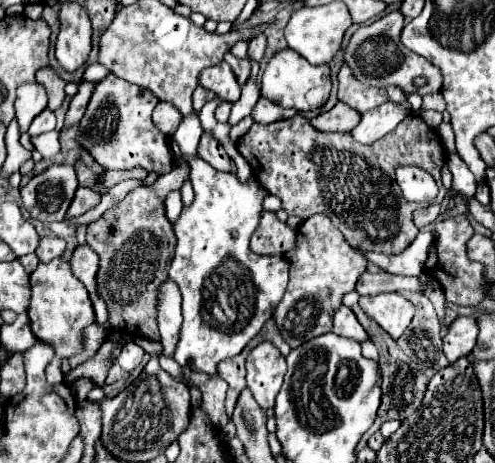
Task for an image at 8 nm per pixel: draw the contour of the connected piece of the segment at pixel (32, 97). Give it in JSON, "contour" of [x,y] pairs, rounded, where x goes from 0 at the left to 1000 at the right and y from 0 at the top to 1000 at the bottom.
{"contour":[[[53,179],[36,188],[36,210],[32,210],[32,261],[40,274],[40,292],[57,283],[65,257],[93,235],[97,210],[93,197],[81,179]]]}

